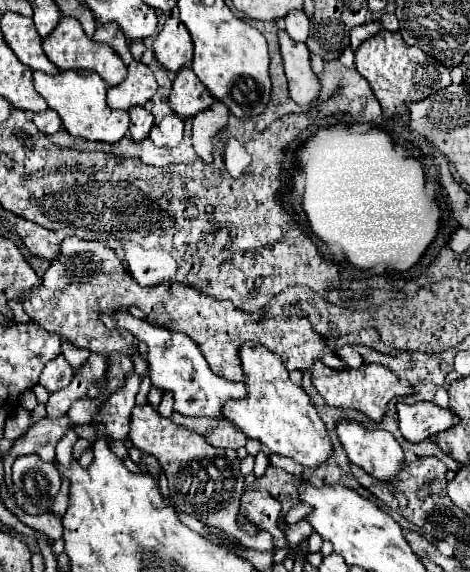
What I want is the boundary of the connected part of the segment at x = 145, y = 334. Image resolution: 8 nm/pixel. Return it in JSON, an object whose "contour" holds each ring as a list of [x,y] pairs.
{"contour":[[[130,313],[102,315],[102,323],[106,327],[122,327],[148,345],[152,385],[160,387],[162,391],[174,391],[174,411],[182,415],[194,415],[194,417],[204,417],[204,415],[222,417],[220,407],[224,405],[228,397],[234,397],[234,399],[246,397],[244,383],[234,383],[216,375],[206,363],[200,347],[188,335],[178,333],[178,331],[166,331],[164,327],[156,327],[148,323],[146,319],[138,319]]]}

